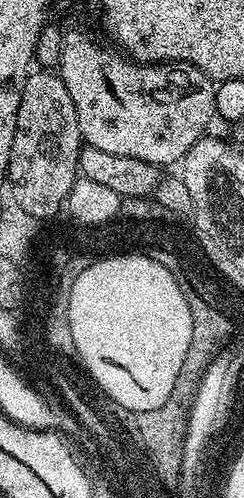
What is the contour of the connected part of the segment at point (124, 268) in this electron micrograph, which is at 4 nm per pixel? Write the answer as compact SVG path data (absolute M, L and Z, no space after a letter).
M118 260L117 262L100 262L87 267L75 280L70 296L70 326L74 336L75 348L83 364L87 364L91 371L92 381L102 393L111 396L123 408L131 408L135 413L142 414L151 408L159 408L167 396L171 396L171 388L175 388L175 376L179 376L179 368L183 365L183 356L187 356L187 344L191 344L191 308L187 308L187 300L180 290L179 284L169 286L169 278L161 278L161 270L153 270L153 262L144 260Z

